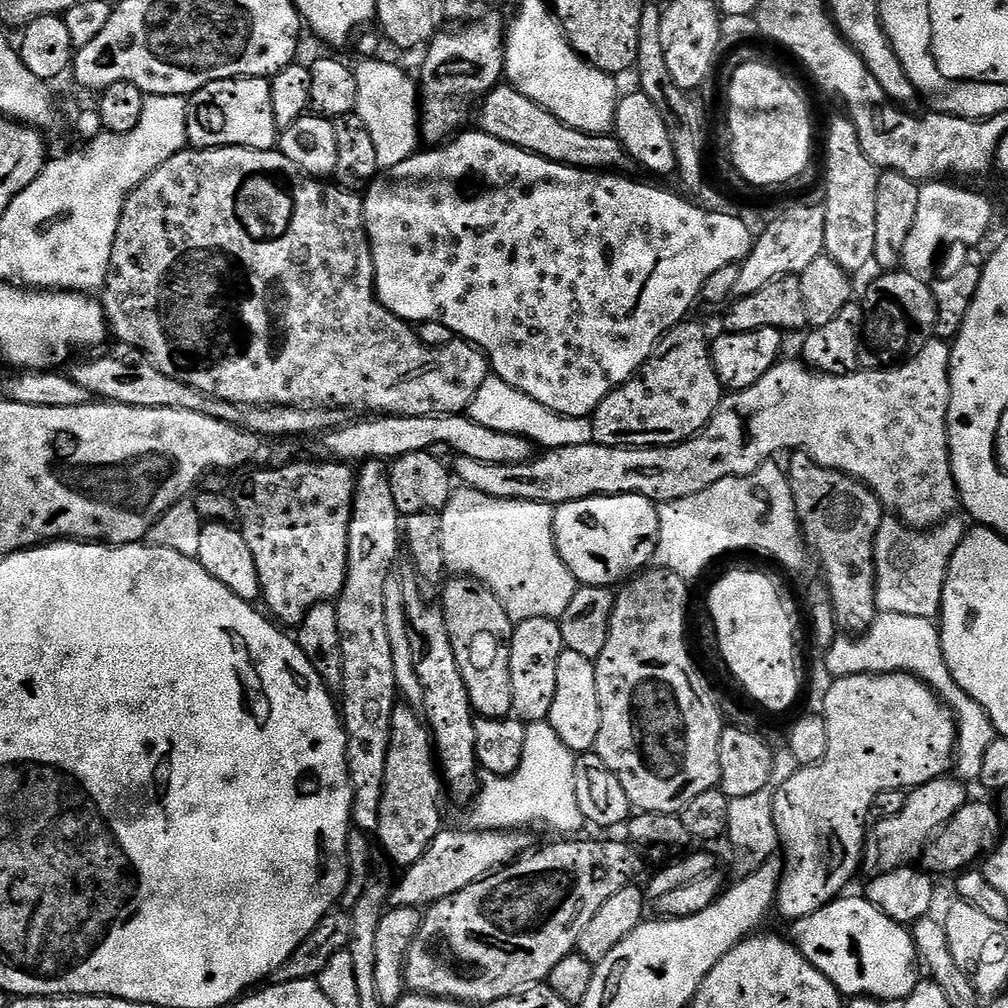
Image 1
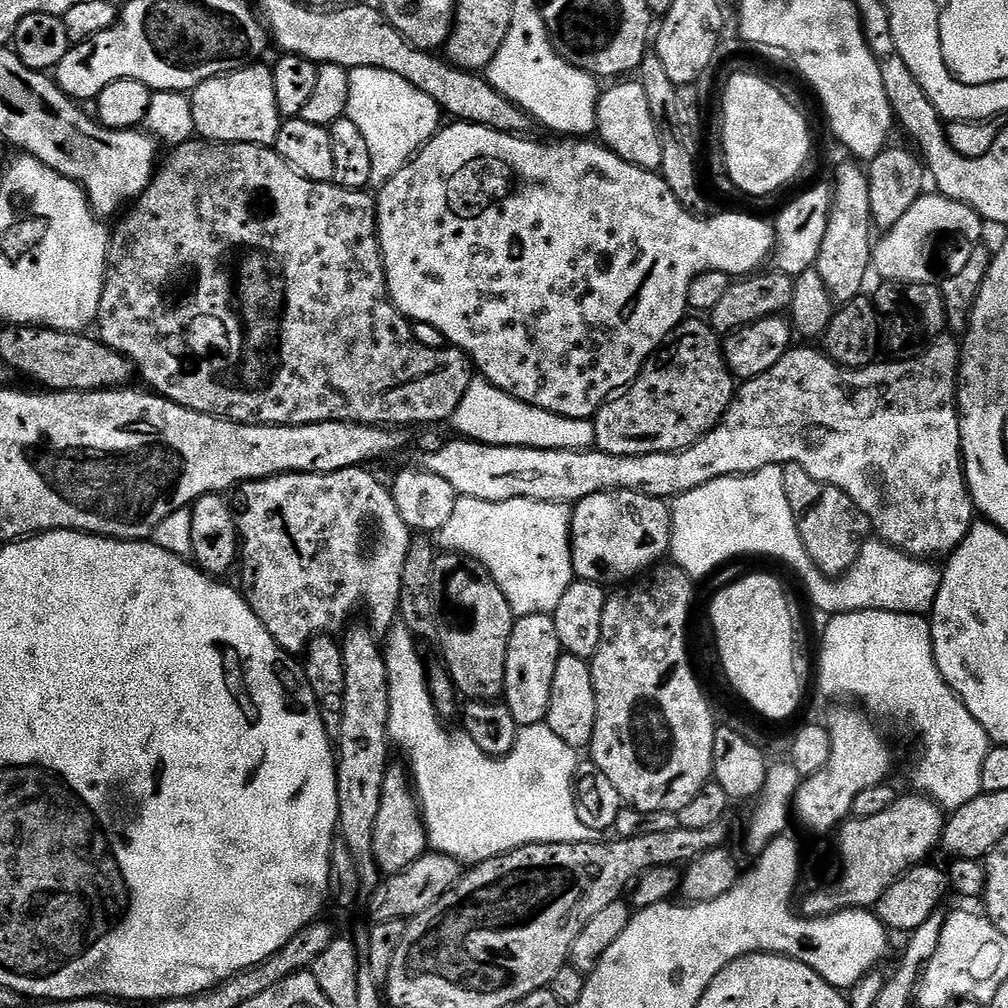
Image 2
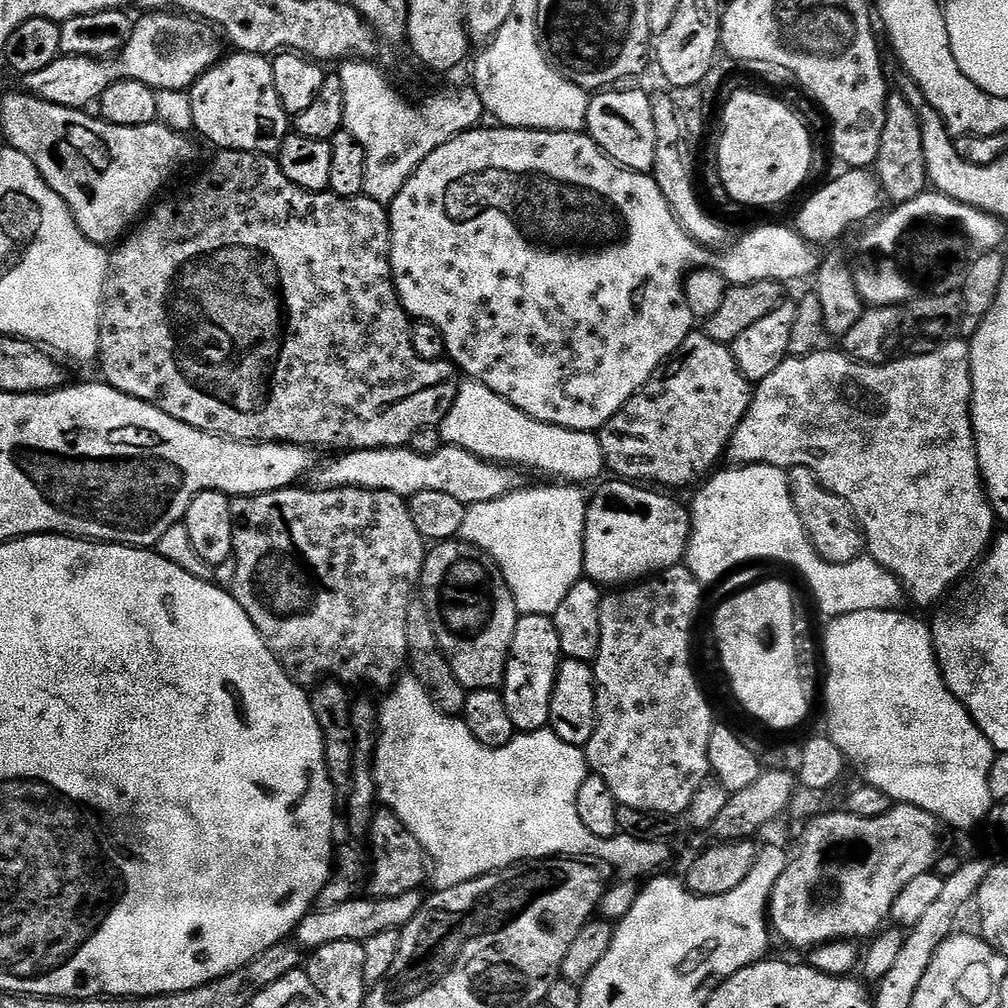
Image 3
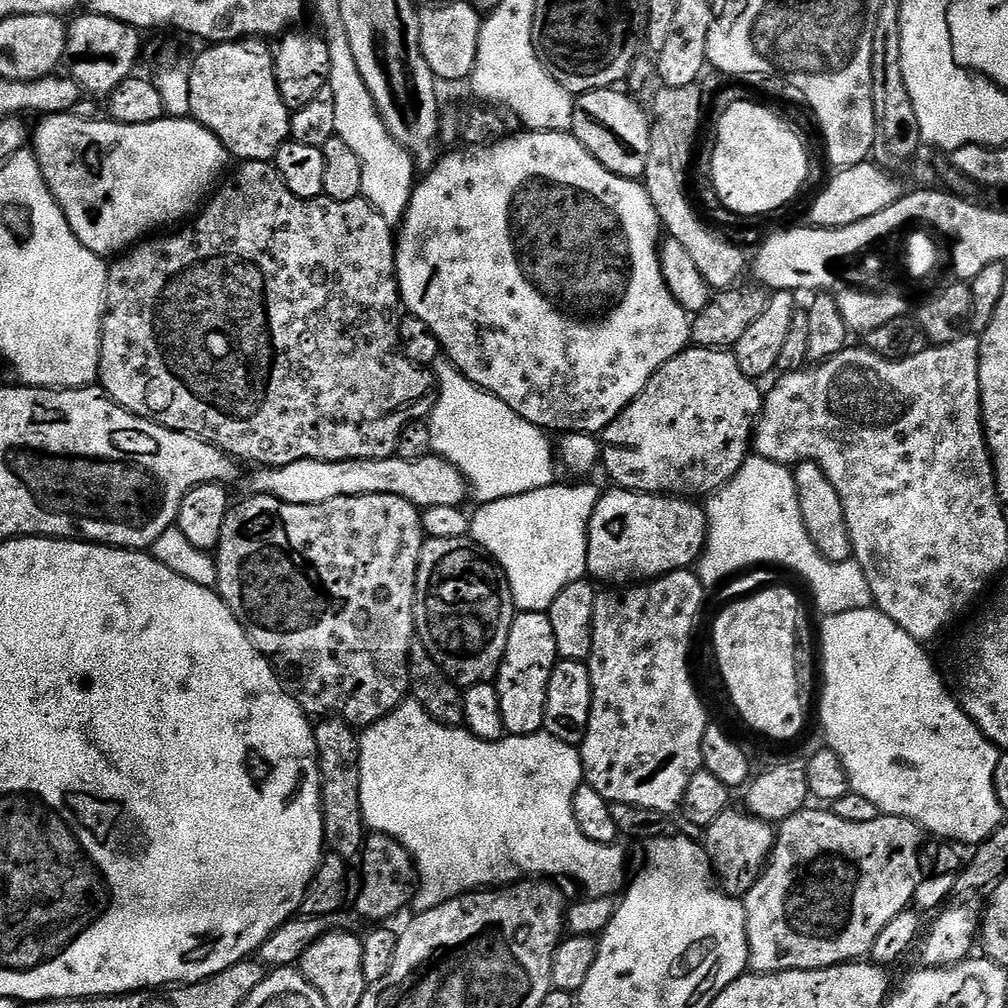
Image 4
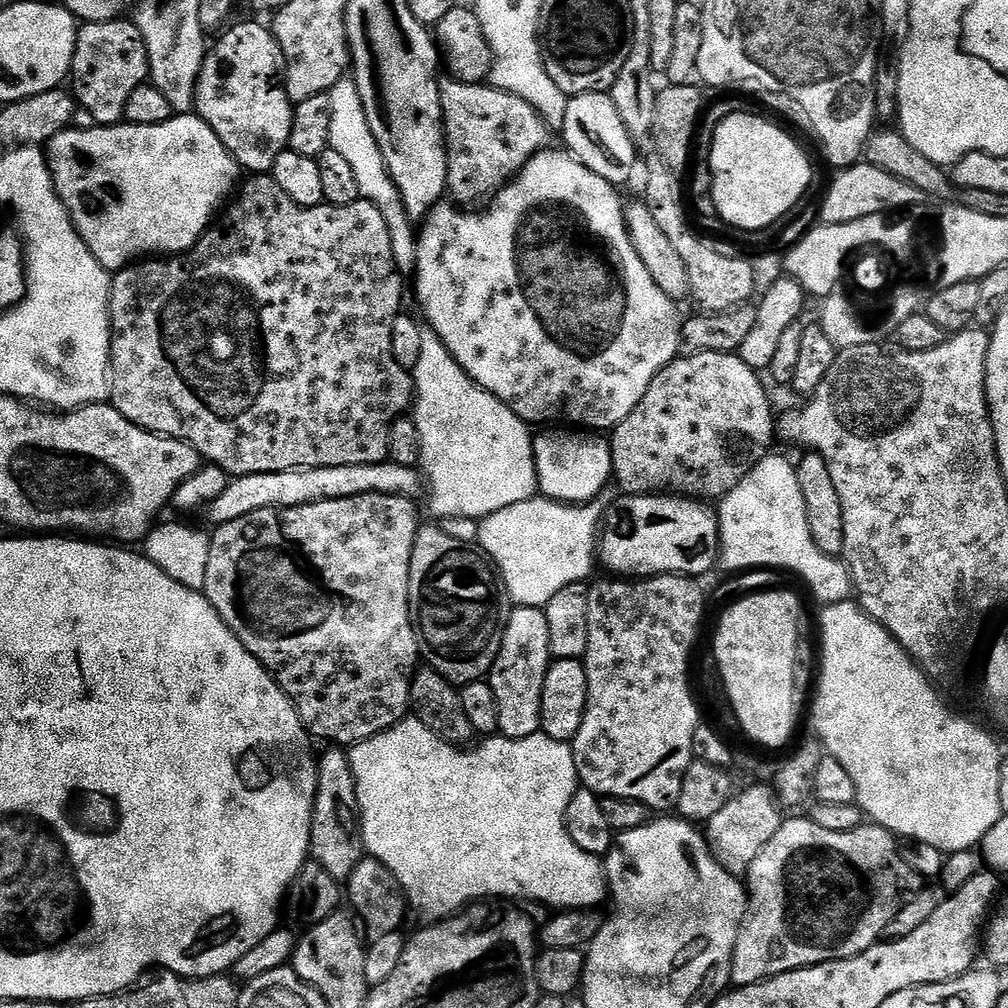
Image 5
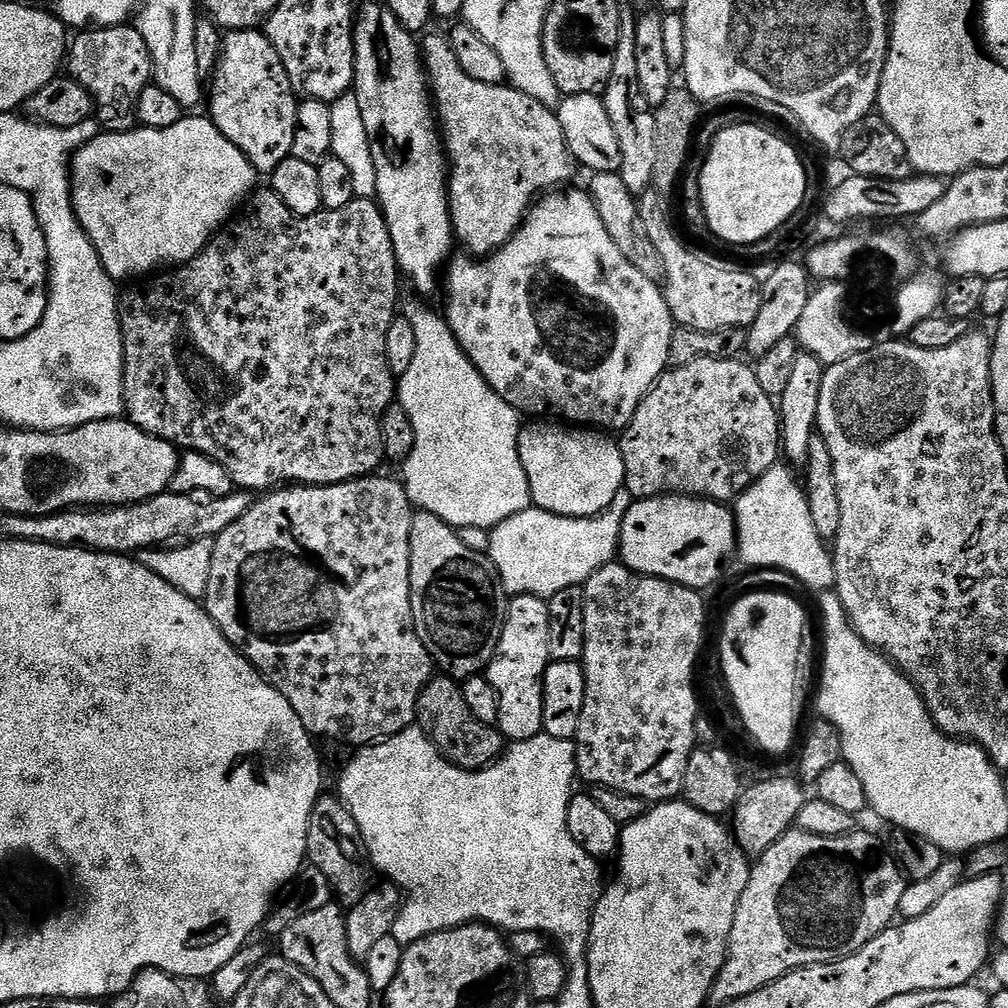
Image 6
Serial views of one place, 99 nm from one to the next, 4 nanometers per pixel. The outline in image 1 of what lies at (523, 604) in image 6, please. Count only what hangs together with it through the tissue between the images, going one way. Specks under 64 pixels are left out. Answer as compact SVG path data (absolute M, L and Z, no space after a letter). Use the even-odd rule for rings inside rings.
M526 618L519 621L512 629L510 646L510 686L514 686L513 713L523 720L525 725L547 721L550 706L554 706L554 690L558 686L558 658L564 652L562 630L559 620L550 618Z

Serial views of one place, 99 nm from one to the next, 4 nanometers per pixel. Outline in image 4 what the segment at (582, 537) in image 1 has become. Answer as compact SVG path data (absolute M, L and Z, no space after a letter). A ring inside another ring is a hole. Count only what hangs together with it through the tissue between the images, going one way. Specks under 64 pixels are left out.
M619 486L611 490L601 495L588 523L589 577L605 580L608 586L628 586L637 578L683 572L699 561L708 540L708 514L696 505L699 503L667 494L630 492Z

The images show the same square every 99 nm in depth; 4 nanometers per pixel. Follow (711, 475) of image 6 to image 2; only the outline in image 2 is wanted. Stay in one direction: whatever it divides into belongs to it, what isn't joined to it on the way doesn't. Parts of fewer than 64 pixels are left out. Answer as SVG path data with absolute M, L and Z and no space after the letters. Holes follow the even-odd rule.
M685 319L671 343L644 365L644 369L627 391L609 400L607 404L603 404L600 411L596 413L595 447L599 451L615 456L681 452L684 448L697 444L723 420L728 407L736 398L738 384L724 357L721 337L713 330L711 323L704 321L703 324L700 320L703 319Z

